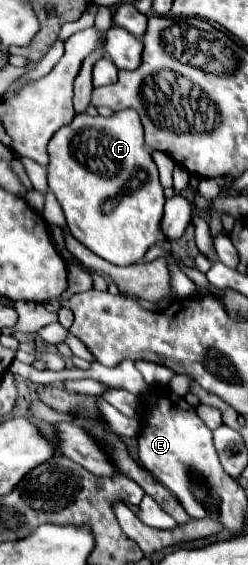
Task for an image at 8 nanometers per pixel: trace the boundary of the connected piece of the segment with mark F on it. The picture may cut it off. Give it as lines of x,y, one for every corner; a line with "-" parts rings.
121,110
115,112
111,118
89,114
75,116
73,122
61,128
49,142
49,156
49,190
57,196
71,234
93,254
101,256
111,264
129,266
143,260
145,252
153,244
167,240
161,230
165,194
159,182
157,166
149,150
145,148
143,126
135,110

